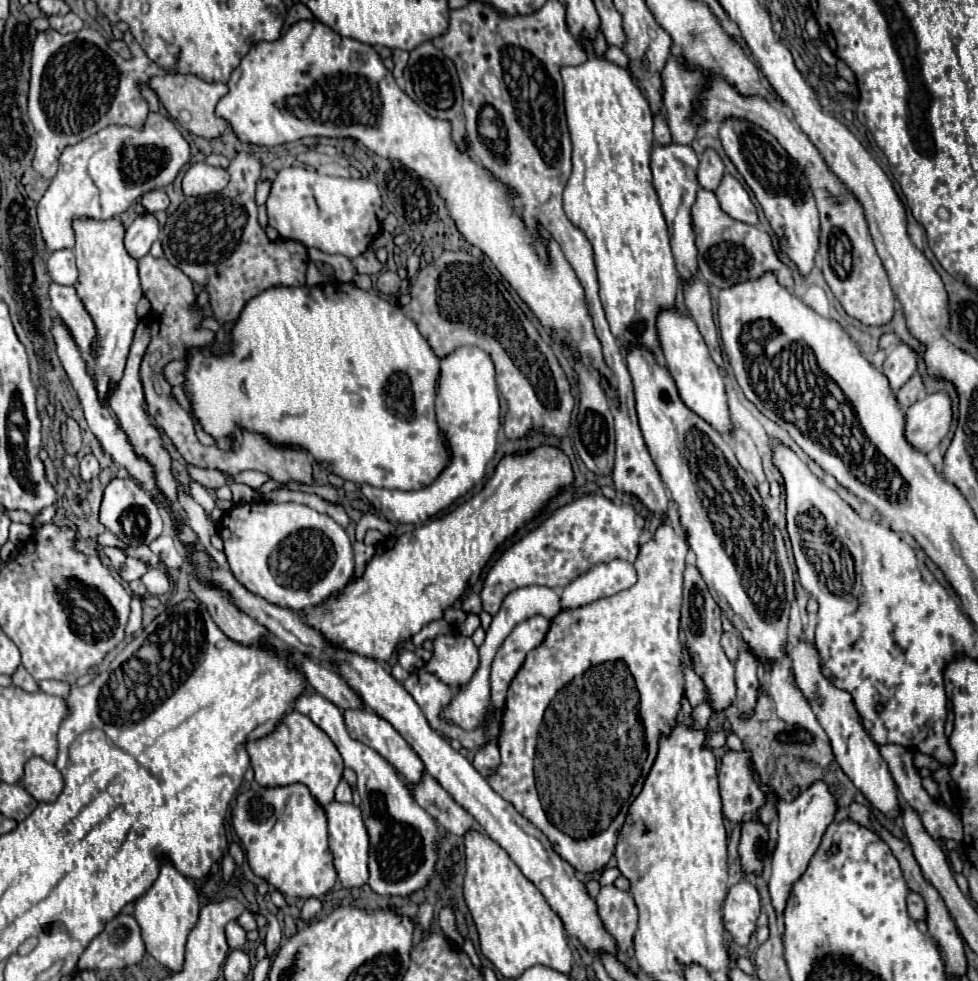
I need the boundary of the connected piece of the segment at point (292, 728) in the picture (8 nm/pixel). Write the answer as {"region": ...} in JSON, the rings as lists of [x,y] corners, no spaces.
{"region":[[[290,711],[274,733],[262,737],[260,741],[248,743],[248,755],[252,759],[254,775],[260,785],[274,787],[274,785],[304,783],[320,805],[328,805],[334,801],[334,789],[342,779],[344,761],[332,739],[306,715]]]}

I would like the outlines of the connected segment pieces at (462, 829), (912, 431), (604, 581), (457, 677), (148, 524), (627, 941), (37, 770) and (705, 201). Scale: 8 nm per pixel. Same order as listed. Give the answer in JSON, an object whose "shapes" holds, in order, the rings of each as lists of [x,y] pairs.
{"shapes":[[[[422,773],[422,779],[414,783],[406,783],[408,791],[416,799],[416,803],[426,809],[440,827],[444,827],[452,835],[464,835],[472,825],[474,819],[430,777],[430,773]]],[[[932,393],[906,409],[906,441],[920,453],[930,453],[952,423],[952,405],[946,393]]],[[[614,559],[610,563],[600,563],[576,581],[572,581],[562,591],[562,607],[582,607],[596,599],[610,597],[624,589],[630,589],[636,581],[636,569],[624,559]]],[[[458,631],[440,635],[434,639],[432,659],[426,663],[426,669],[456,691],[478,669],[478,647]]],[[[112,479],[106,485],[98,521],[130,547],[150,545],[162,533],[162,527],[164,527],[154,497],[146,493],[134,479]]],[[[606,885],[600,889],[596,897],[596,905],[602,923],[616,939],[618,949],[622,953],[628,953],[638,923],[638,909],[634,905],[632,895],[628,891],[620,891],[614,885]]],[[[32,757],[24,767],[24,789],[36,799],[44,803],[52,803],[62,793],[64,779],[62,773],[48,761],[40,757]]],[[[698,189],[696,203],[692,205],[692,227],[696,235],[696,247],[698,247],[698,271],[708,285],[714,285],[718,289],[728,289],[736,283],[754,281],[766,273],[774,273],[776,281],[788,291],[792,291],[794,287],[792,273],[776,257],[770,237],[758,227],[728,217],[720,209],[716,195],[708,189]]]]}

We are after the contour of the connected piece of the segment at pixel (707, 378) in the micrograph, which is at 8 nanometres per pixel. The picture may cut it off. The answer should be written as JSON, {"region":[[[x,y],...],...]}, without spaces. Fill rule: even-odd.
{"region":[[[666,309],[658,315],[658,337],[662,345],[662,353],[668,363],[668,371],[678,387],[680,399],[688,409],[692,409],[698,417],[710,423],[720,435],[732,435],[734,423],[730,419],[728,395],[724,389],[724,379],[720,375],[718,365],[712,361],[710,351],[688,315],[680,315],[676,309]]]}

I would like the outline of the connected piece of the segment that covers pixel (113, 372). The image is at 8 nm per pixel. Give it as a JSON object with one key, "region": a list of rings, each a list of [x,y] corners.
{"region":[[[118,217],[106,221],[90,221],[90,219],[74,221],[76,245],[72,251],[76,255],[78,265],[78,281],[74,287],[96,327],[96,341],[92,345],[94,357],[90,363],[86,363],[86,371],[96,383],[96,391],[102,405],[108,405],[110,391],[116,389],[122,377],[132,335],[138,325],[136,305],[142,299],[138,261],[130,257],[128,251],[124,249],[124,231],[126,229]]]}

